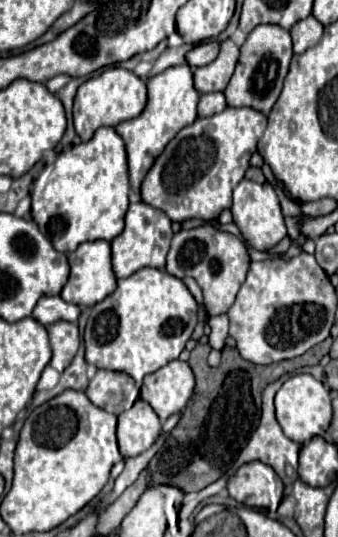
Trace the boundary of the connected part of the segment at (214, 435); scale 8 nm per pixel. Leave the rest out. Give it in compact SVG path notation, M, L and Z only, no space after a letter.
M196 345L190 355L190 367L196 375L196 399L190 403L172 431L170 439L158 451L154 461L150 461L150 483L168 483L178 485L186 493L198 491L218 477L222 477L232 463L236 461L242 447L248 443L250 435L258 427L260 421L260 397L266 385L276 381L280 375L296 369L296 361L282 361L272 365L254 365L244 361L236 349L222 349L222 363L218 367L210 367L206 363L206 355L210 353L208 345Z

